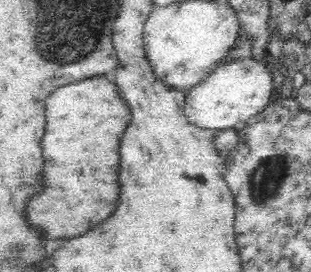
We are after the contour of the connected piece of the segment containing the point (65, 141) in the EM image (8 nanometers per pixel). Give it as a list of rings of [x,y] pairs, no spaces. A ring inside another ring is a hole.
[[[98,75],[56,89],[46,101],[44,193],[30,199],[28,221],[48,239],[84,235],[108,219],[120,201],[120,139],[132,121],[130,107],[108,75]],[[80,223],[80,225],[76,225]]]

